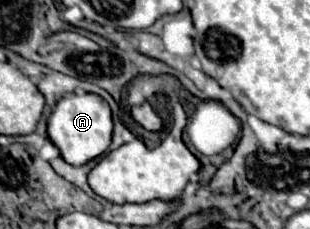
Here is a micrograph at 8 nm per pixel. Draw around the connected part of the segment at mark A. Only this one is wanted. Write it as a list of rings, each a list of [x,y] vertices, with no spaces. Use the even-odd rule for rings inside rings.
[[[67,94],[63,96],[53,114],[47,122],[47,134],[53,140],[53,144],[59,148],[61,158],[73,166],[87,164],[101,156],[109,144],[111,144],[111,132],[113,132],[113,120],[111,120],[111,108],[109,104],[97,96],[97,94]]]

